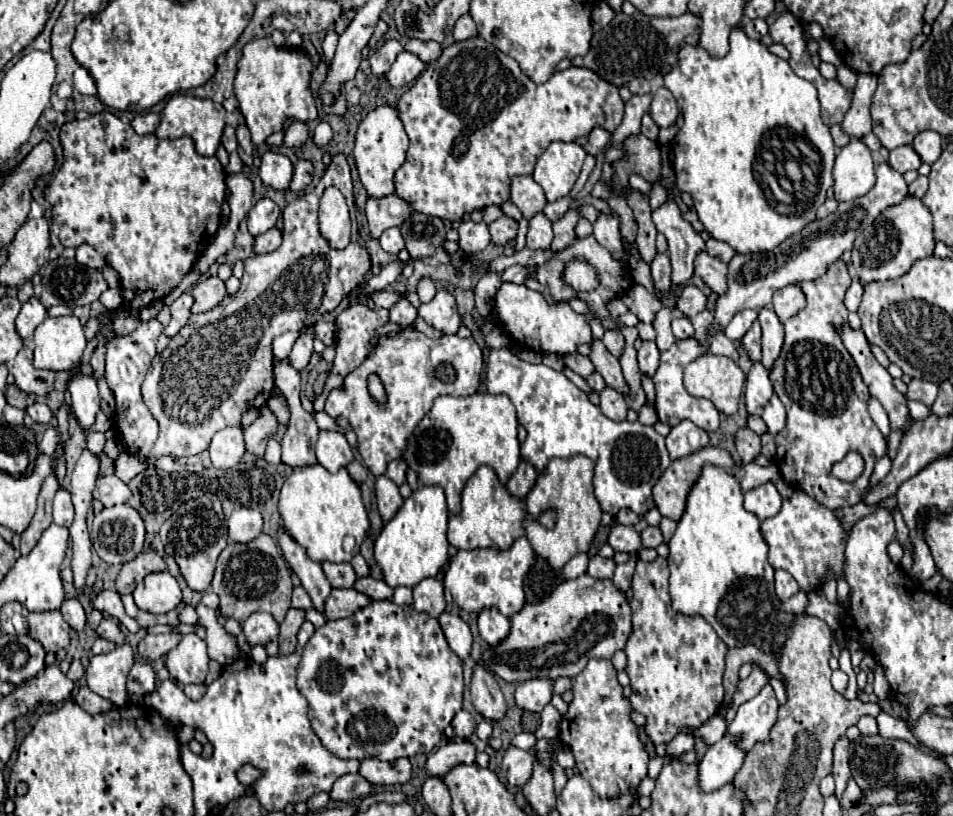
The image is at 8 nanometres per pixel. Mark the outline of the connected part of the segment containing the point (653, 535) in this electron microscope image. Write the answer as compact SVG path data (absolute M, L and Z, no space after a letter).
M648 526L642 534L642 546L644 548L658 548L662 544L662 534L660 534L660 528L654 528L654 526Z

